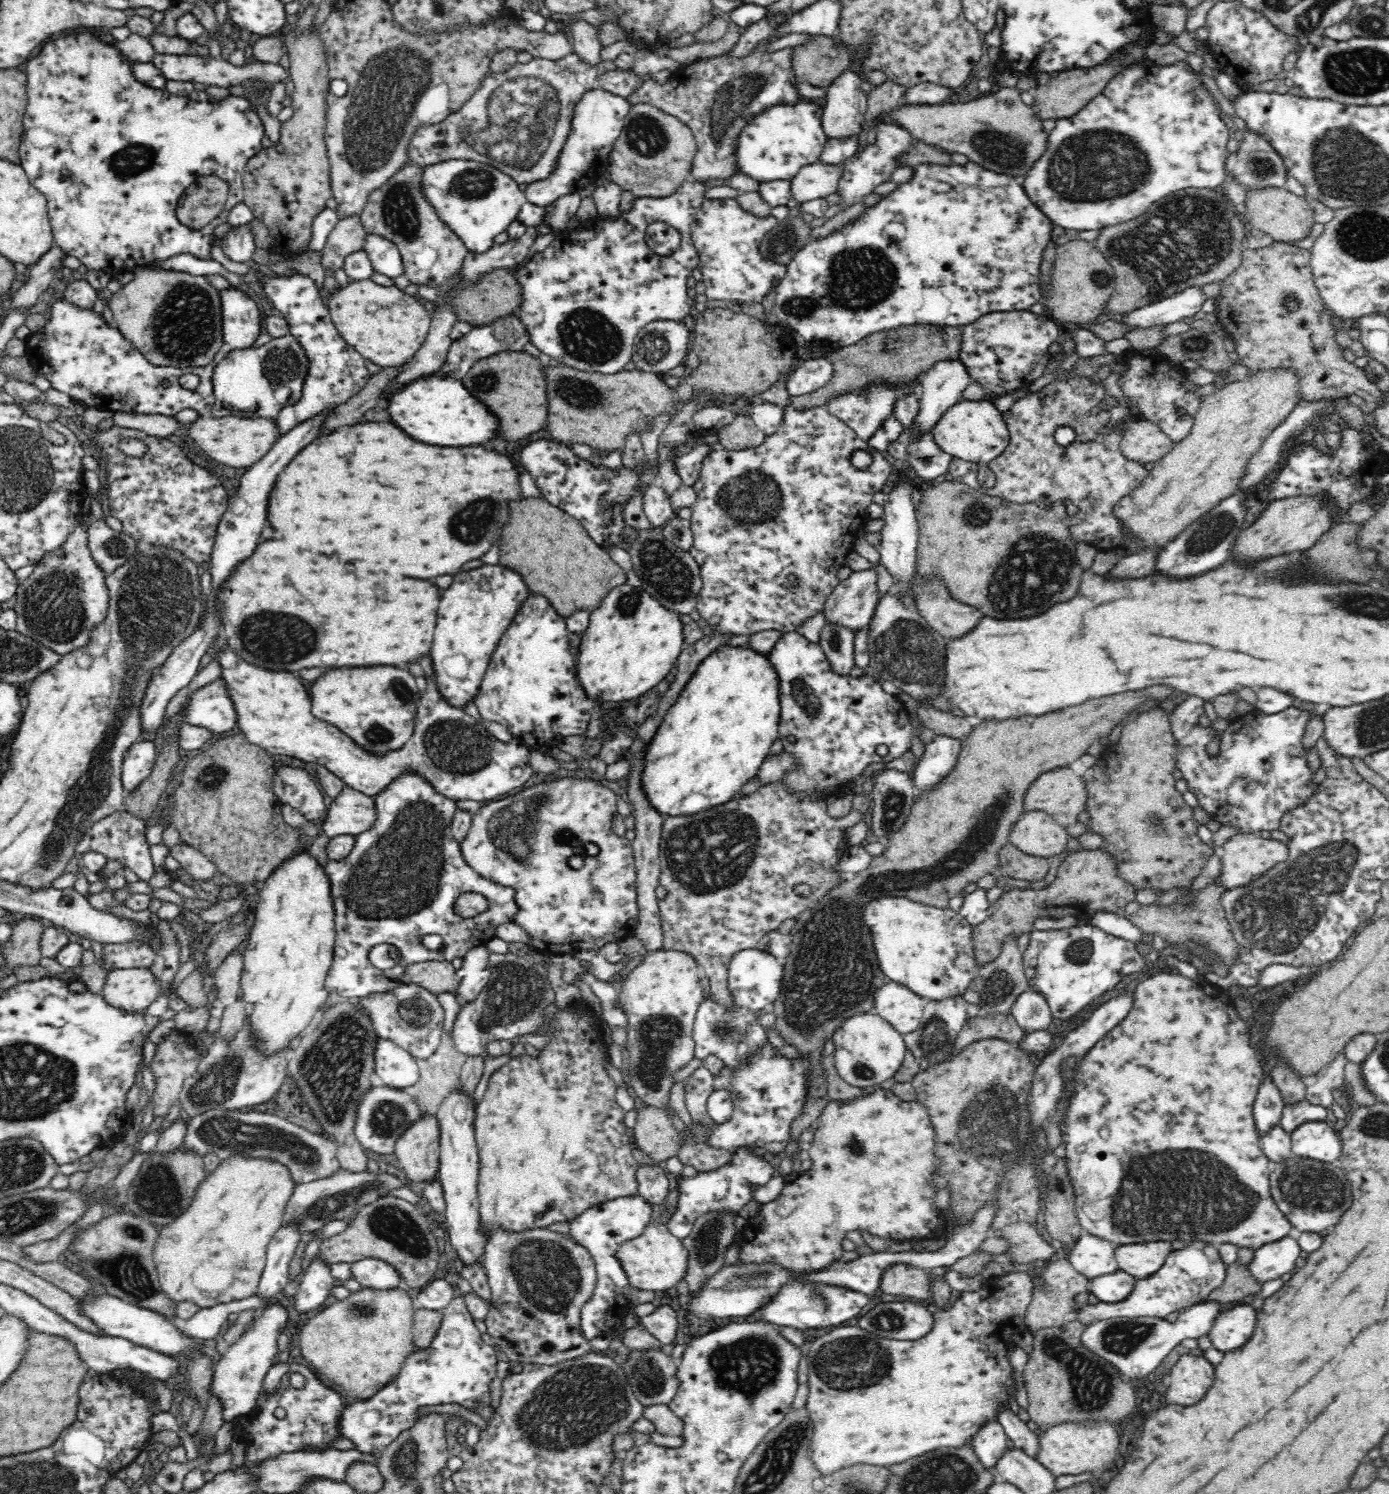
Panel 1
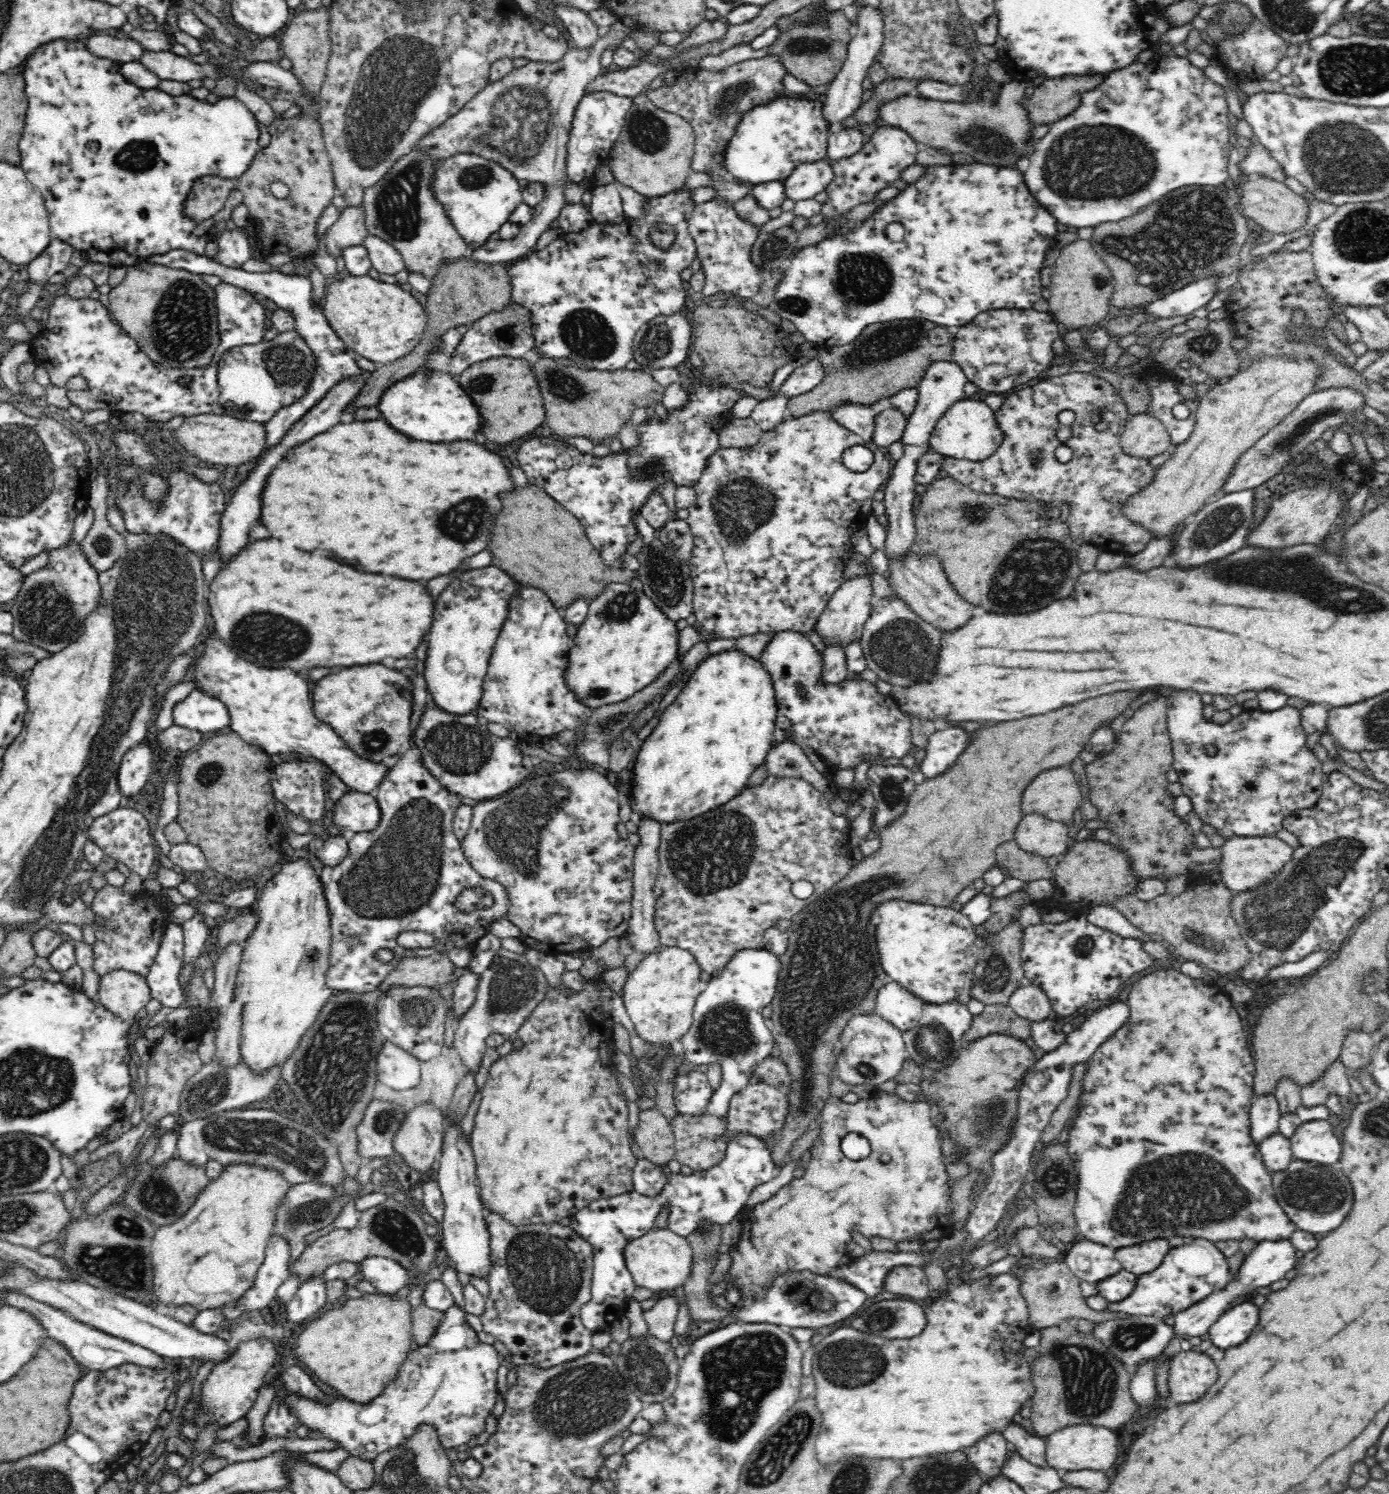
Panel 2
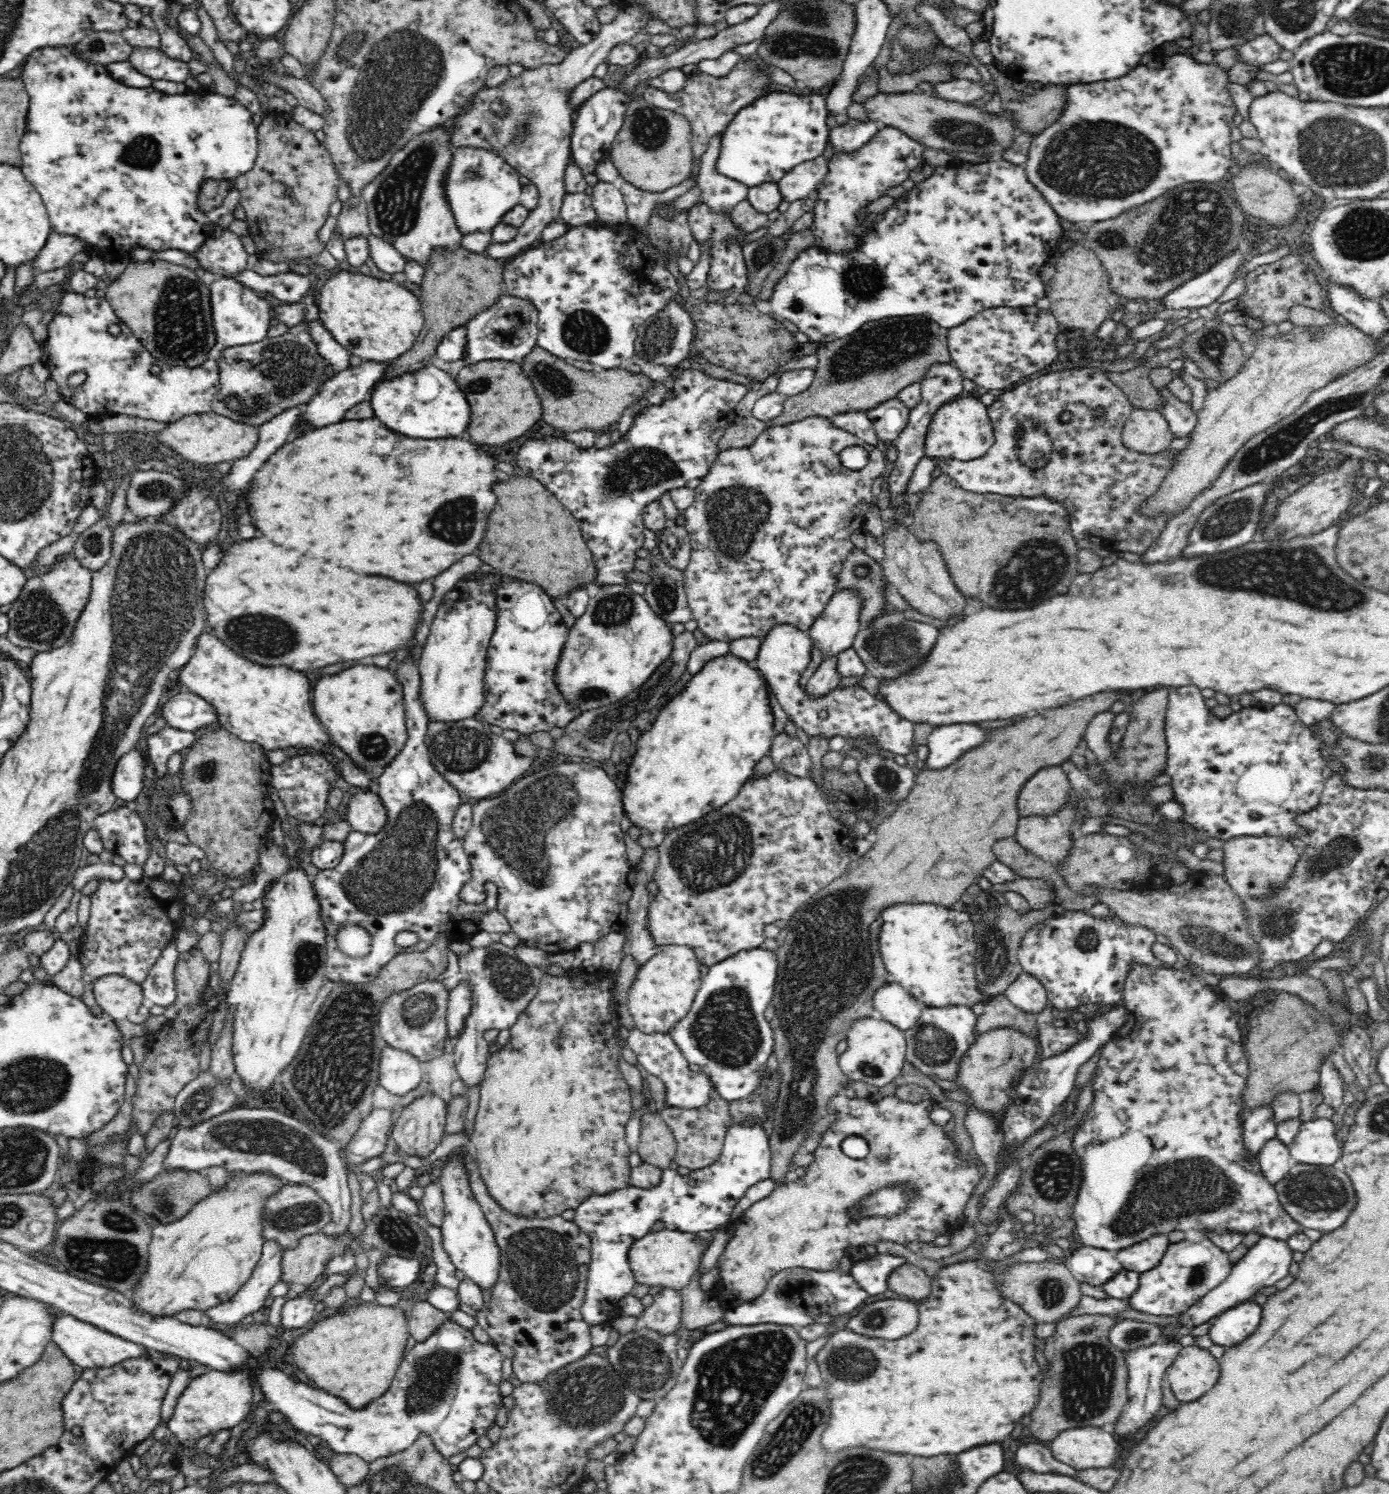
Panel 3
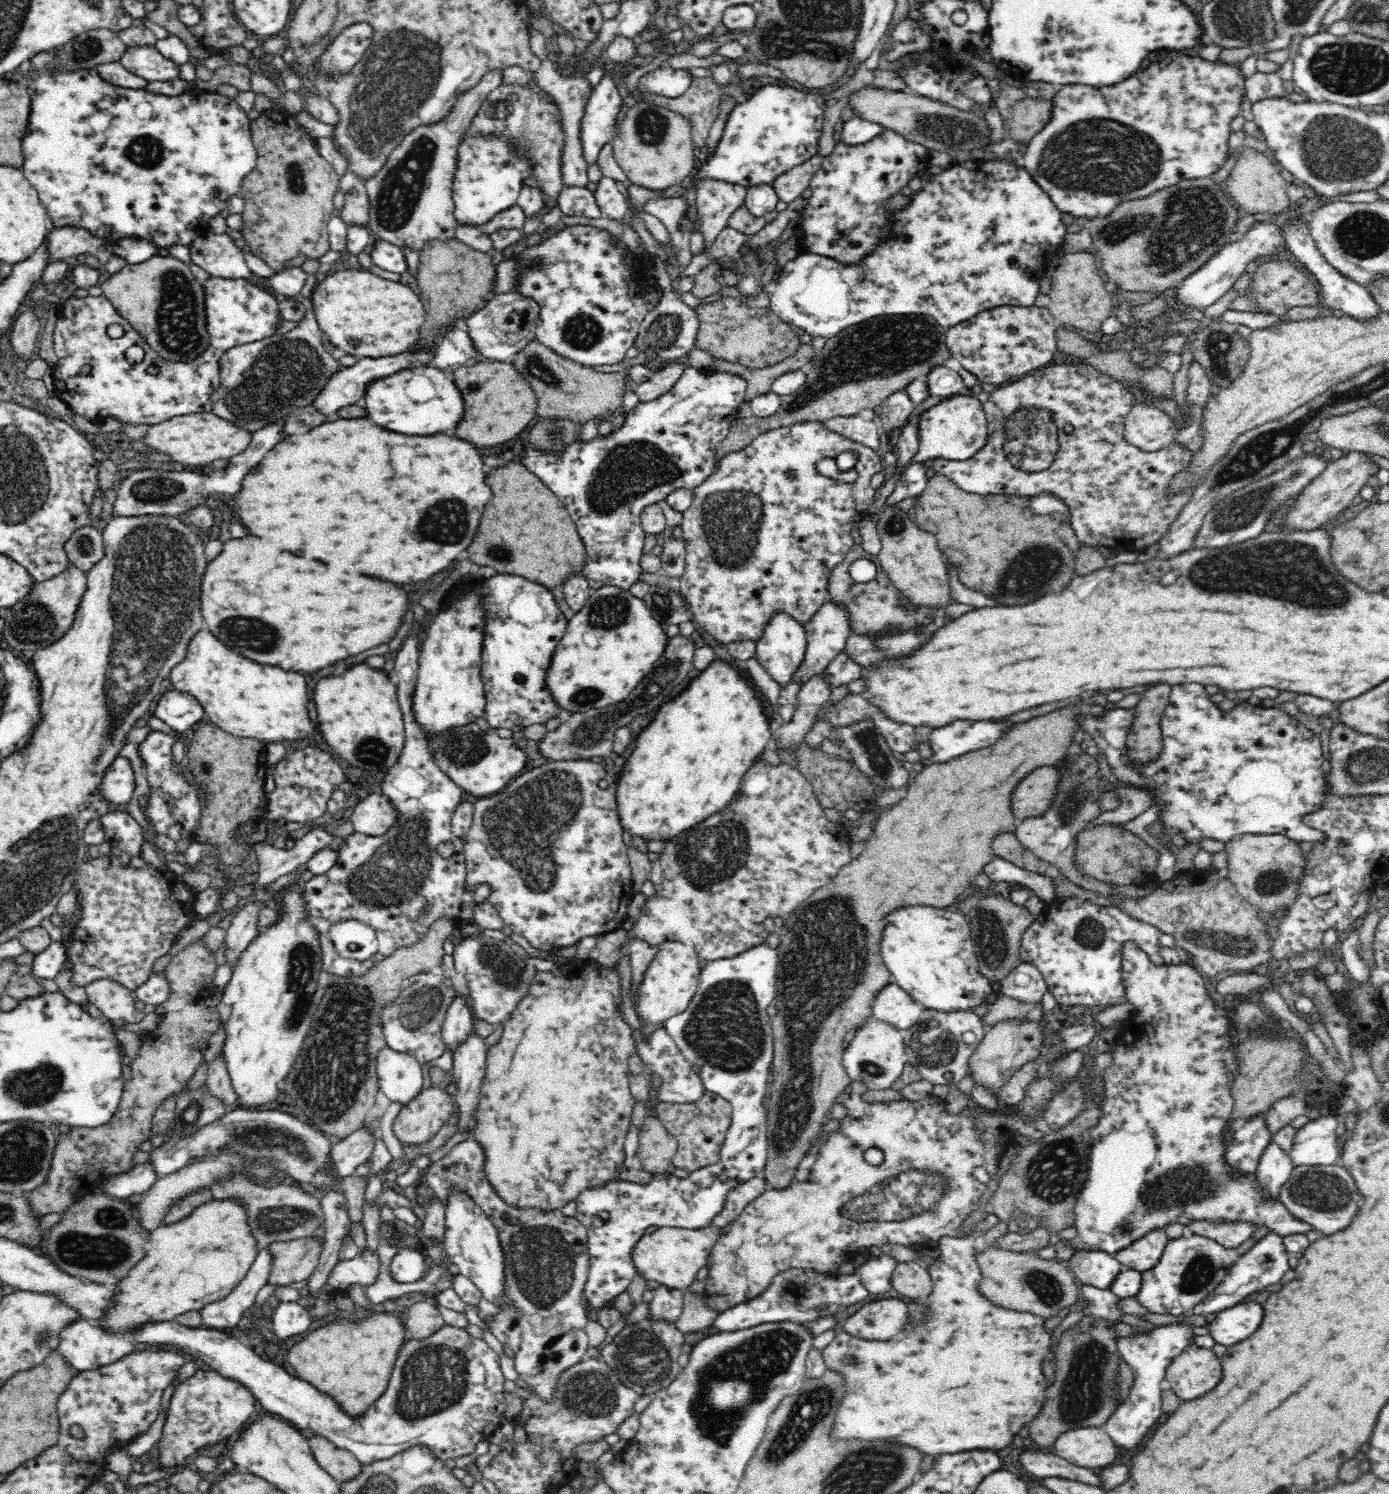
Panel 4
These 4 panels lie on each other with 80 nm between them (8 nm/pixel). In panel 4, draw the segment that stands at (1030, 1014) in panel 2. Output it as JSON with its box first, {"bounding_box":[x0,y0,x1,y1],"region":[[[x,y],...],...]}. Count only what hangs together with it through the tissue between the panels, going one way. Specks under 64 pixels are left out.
{"bounding_box":[999,964,1047,1004],"region":[[[1020,964],[1000,984],[999,993],[1026,1004],[1040,1003],[1047,993],[1047,986],[1034,966]]]}

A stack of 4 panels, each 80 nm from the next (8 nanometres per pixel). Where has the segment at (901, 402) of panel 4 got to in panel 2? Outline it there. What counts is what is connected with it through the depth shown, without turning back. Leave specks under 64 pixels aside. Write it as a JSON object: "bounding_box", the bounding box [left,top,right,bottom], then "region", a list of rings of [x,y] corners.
{"bounding_box":[870,407,907,451],"region":[[[890,407],[878,416],[876,428],[873,430],[873,438],[870,442],[886,451],[891,444],[901,439],[906,426],[907,419]]]}

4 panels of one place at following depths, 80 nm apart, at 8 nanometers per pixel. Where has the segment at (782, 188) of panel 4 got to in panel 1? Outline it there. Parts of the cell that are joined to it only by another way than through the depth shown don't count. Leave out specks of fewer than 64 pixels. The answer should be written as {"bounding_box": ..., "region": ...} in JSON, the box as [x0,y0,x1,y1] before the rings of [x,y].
{"bounding_box":[791,162,843,203],"region":[[[818,162],[803,166],[791,180],[792,196],[798,203],[826,198],[837,192],[843,172],[843,162],[836,165]]]}

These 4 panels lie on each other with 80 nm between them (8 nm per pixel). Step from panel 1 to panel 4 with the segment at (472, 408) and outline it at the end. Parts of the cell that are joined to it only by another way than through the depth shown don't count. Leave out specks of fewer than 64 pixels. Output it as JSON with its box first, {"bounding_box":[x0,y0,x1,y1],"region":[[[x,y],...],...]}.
{"bounding_box":[364,363,464,436],"region":[[[431,363],[416,365],[414,370],[402,369],[394,376],[371,382],[372,386],[366,390],[366,396],[364,396],[366,412],[378,426],[388,428],[392,432],[408,434],[408,436],[430,436],[430,434],[438,434],[444,430],[452,430],[460,424],[464,416],[464,400],[462,400],[460,390],[456,388],[456,383],[452,382],[448,376],[451,376],[451,373]]]}

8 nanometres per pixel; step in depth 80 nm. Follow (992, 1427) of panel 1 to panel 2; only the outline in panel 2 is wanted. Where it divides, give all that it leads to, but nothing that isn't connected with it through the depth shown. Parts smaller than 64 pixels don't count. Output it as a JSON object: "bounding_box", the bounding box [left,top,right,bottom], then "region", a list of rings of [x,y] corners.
{"bounding_box":[967,1432,1008,1478],"region":[[[1000,1432],[988,1434],[978,1440],[978,1444],[970,1446],[967,1452],[968,1460],[978,1469],[982,1476],[993,1478],[1000,1473],[1002,1464],[1008,1456],[1007,1440]]]}

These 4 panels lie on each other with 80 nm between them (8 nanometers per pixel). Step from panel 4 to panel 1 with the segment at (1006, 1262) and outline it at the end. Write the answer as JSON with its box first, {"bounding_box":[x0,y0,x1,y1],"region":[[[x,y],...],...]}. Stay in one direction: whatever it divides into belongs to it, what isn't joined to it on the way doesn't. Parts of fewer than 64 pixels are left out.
{"bounding_box":[1024,1253,1090,1331],"region":[[[1061,1253],[1055,1259],[1046,1263],[1045,1271],[1039,1276],[1045,1282],[1045,1291],[1038,1291],[1034,1288],[1031,1303],[1025,1314],[1024,1326],[1028,1330],[1035,1331],[1041,1328],[1060,1326],[1066,1320],[1071,1319],[1074,1310],[1078,1308],[1074,1298],[1080,1296],[1084,1291],[1088,1292],[1090,1278],[1080,1274],[1069,1261],[1068,1256]]]}

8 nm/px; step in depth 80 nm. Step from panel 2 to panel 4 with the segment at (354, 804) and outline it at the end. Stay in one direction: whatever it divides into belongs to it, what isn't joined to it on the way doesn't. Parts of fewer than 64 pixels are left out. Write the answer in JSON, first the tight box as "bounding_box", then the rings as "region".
{"bounding_box":[349,793,396,837],"region":[[[370,793],[355,804],[349,818],[356,832],[376,837],[396,820],[396,809],[384,795]]]}

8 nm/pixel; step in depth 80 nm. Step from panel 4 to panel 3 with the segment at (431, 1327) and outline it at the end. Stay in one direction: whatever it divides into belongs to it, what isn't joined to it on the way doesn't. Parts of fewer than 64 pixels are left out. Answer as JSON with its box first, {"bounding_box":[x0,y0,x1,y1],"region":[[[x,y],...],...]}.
{"bounding_box":[407,1301,447,1342],"region":[[[415,1301],[407,1318],[411,1342],[424,1342],[447,1318],[447,1313],[434,1308],[428,1301]]]}

